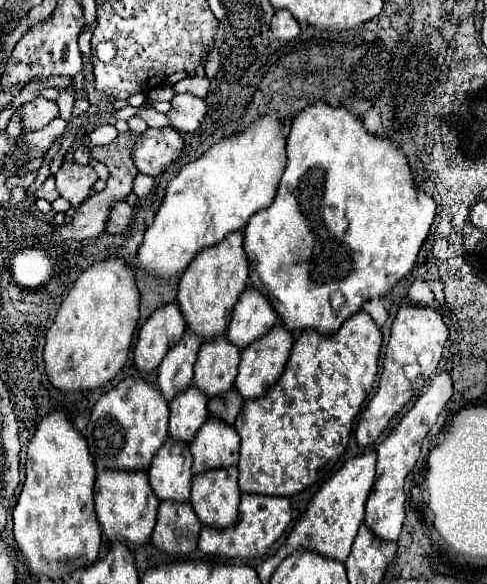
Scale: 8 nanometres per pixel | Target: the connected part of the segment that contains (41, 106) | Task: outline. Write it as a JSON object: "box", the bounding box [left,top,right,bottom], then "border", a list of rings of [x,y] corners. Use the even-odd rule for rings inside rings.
{"box":[21,95,59,131],"border":[[[37,95],[33,101],[25,103],[21,109],[21,123],[27,131],[37,131],[45,127],[49,121],[59,117],[59,109],[55,101],[49,101],[41,95]]]}

